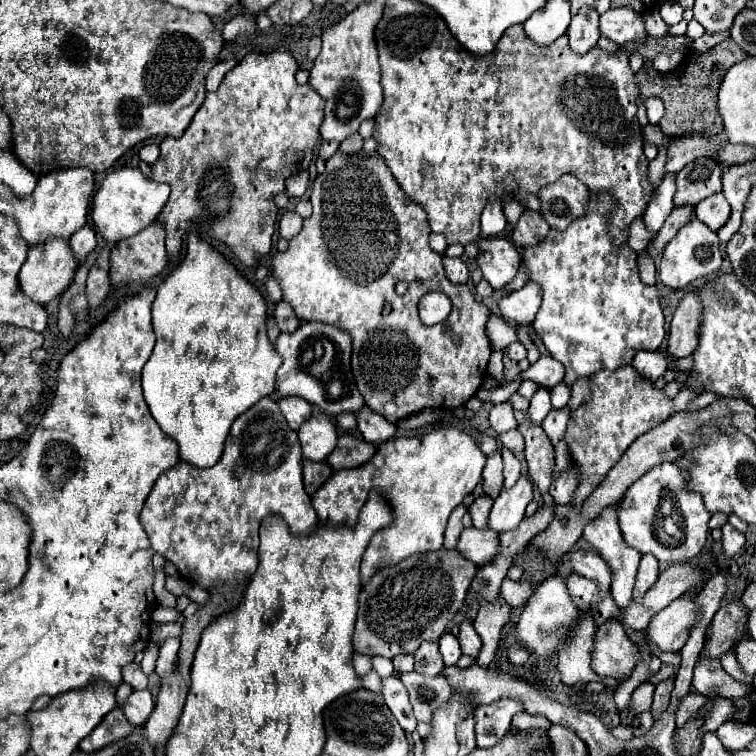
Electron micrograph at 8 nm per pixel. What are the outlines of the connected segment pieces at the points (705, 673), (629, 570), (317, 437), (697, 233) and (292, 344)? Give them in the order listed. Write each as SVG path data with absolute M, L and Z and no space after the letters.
M700 658L694 668L692 686L706 697L718 696L721 698L739 699L752 688L752 684L742 684L728 676L720 664L720 660Z
M616 506L604 508L604 512L594 518L586 528L584 528L584 538L600 552L600 556L604 558L604 562L610 566L612 572L612 584L610 584L610 594L616 602L618 608L624 608L624 604L628 604L628 600L632 600L632 588L634 588L634 580L636 580L636 572L638 572L638 562L640 562L640 554L630 548L618 528L618 518L616 518Z
M314 414L300 426L298 438L304 458L322 462L336 446L336 426L326 414Z
M698 220L688 222L670 240L670 244L664 248L662 262L660 262L660 268L658 268L660 282L666 284L672 290L682 290L682 288L686 288L690 282L698 280L698 278L716 274L720 270L720 266L722 266L722 256L720 256L718 246L720 246L720 242L718 242L716 232L712 232L706 224L702 224Z
M304 322L296 332L280 334L276 350L284 358L276 378L278 396L300 396L332 416L338 412L356 412L364 406L350 368L352 336L348 336L342 328L332 328L332 324L320 322Z

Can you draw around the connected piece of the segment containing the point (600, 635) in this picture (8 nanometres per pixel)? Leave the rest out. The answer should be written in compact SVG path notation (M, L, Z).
M606 620L594 632L592 670L598 676L628 678L634 670L634 642L622 632L618 620Z

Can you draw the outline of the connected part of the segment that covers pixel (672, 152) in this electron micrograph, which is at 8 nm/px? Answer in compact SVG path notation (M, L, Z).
M724 132L716 136L684 136L684 138L674 138L668 146L668 162L666 170L668 172L680 172L686 164L694 162L696 158L716 158L716 162L722 166L718 160L722 146L728 144L728 136Z

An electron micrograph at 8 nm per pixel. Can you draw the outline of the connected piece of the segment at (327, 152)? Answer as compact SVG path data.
M324 140L324 142L320 144L320 154L318 154L318 156L320 156L322 160L328 160L330 156L334 156L334 154L338 152L338 146L340 146L340 142L336 142L336 140L332 140L332 142L330 142L330 140Z

